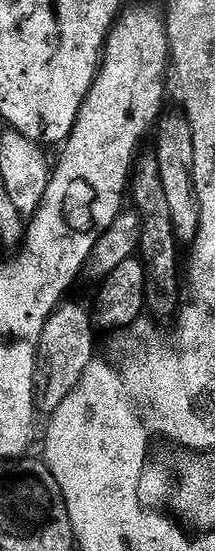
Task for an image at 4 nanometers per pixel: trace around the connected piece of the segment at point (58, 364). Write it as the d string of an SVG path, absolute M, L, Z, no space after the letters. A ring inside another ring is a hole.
M62 301L54 310L53 315L45 321L41 343L37 346L37 380L36 389L39 391L39 410L45 416L63 404L68 394L80 384L85 377L87 364L95 357L93 350L93 332L95 333L94 315L87 305L80 306L77 302Z

